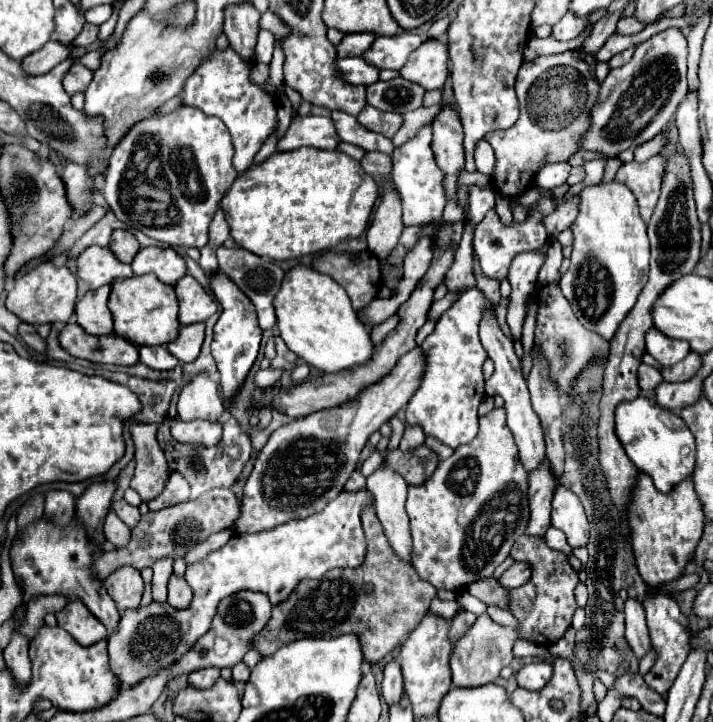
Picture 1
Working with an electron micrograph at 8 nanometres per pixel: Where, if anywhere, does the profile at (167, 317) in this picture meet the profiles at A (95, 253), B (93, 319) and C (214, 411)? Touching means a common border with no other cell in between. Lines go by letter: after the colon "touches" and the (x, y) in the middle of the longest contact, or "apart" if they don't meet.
A: touches (120, 277)
B: touches (109, 309)
C: apart

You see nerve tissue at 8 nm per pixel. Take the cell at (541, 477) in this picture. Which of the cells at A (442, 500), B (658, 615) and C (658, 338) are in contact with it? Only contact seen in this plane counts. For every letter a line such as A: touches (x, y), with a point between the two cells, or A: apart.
A: touches (527, 504)
B: apart
C: apart

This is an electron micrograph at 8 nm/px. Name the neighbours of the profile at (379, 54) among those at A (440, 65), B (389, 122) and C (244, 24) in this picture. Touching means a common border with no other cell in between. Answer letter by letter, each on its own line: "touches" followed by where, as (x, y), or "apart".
A: touches (412, 52)
B: apart
C: apart

